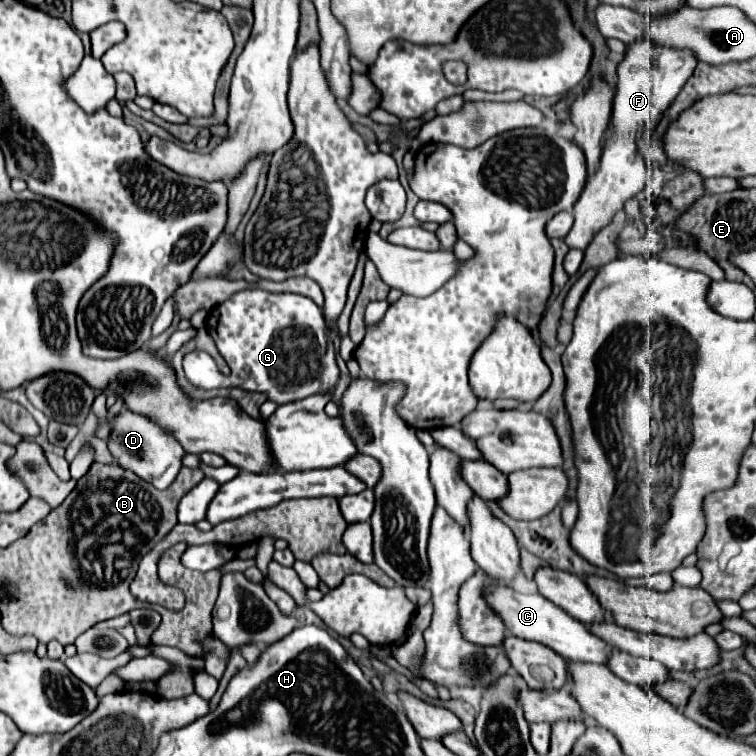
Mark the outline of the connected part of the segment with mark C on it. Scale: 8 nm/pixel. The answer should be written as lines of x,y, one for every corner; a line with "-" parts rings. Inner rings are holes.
516,578
511,586
493,586
487,590
489,606
505,620
507,630
523,640
539,642
551,650
555,650
559,656
571,662
591,662
591,664
607,664
611,654
615,652
613,646
609,646
605,640
597,638
589,632
585,624
569,616
565,610
557,608
551,600
543,598
536,590
534,580
521,580

